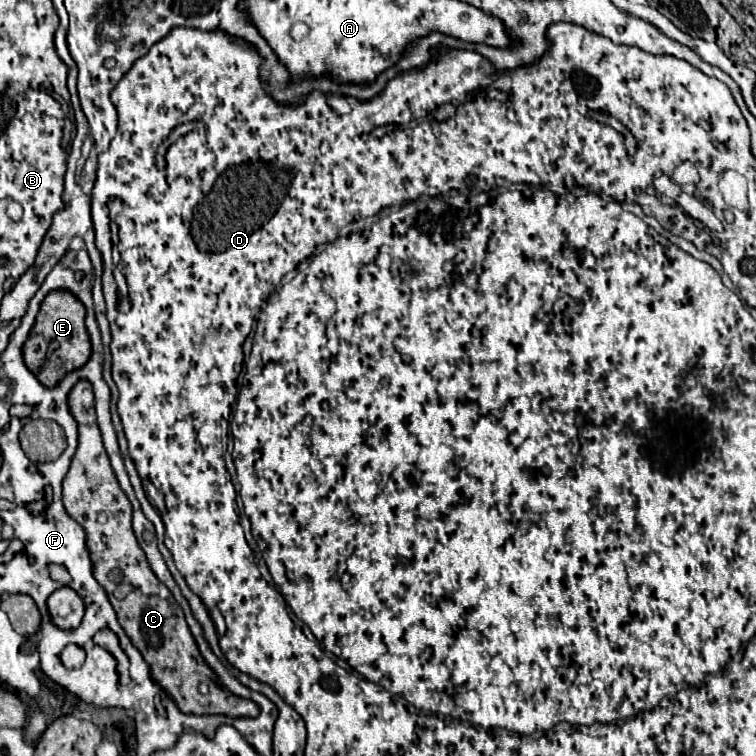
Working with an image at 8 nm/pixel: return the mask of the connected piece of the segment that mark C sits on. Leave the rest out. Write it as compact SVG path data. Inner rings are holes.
M79 380L71 388L69 412L79 426L79 446L71 460L69 472L63 478L63 504L67 514L85 528L87 546L93 556L93 574L105 588L125 634L149 664L153 682L163 688L185 714L225 714L245 718L259 716L259 706L253 700L231 694L219 682L217 674L207 666L185 622L183 610L173 600L167 586L161 584L149 568L145 552L141 550L131 528L131 502L119 488L115 472L109 464L109 456L103 448L89 380Z

